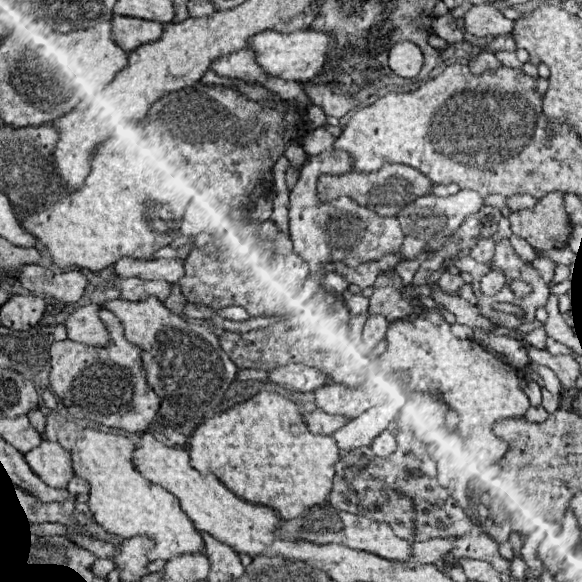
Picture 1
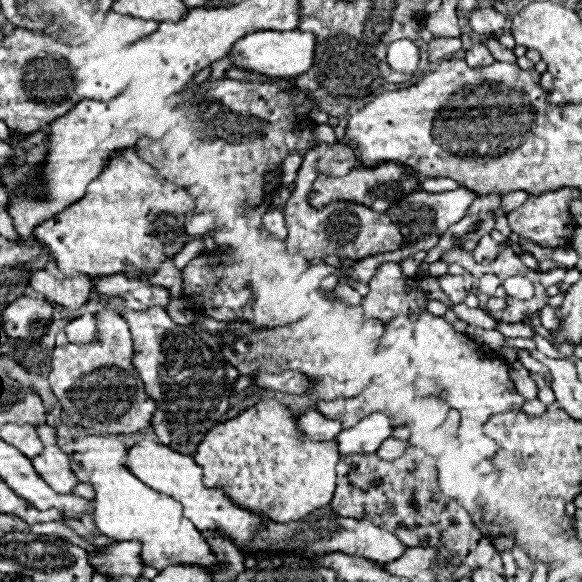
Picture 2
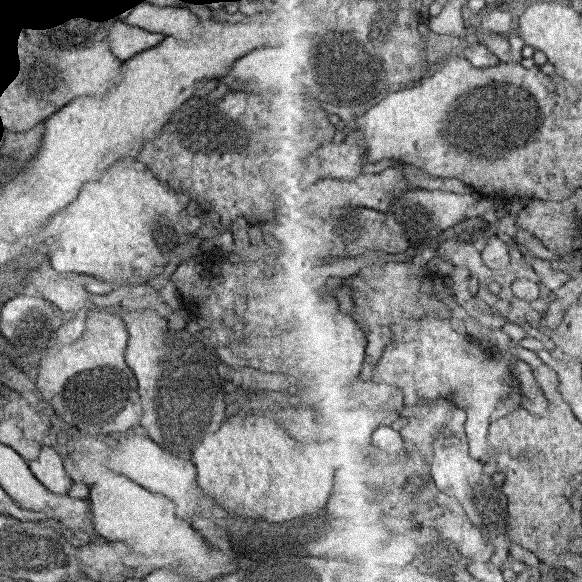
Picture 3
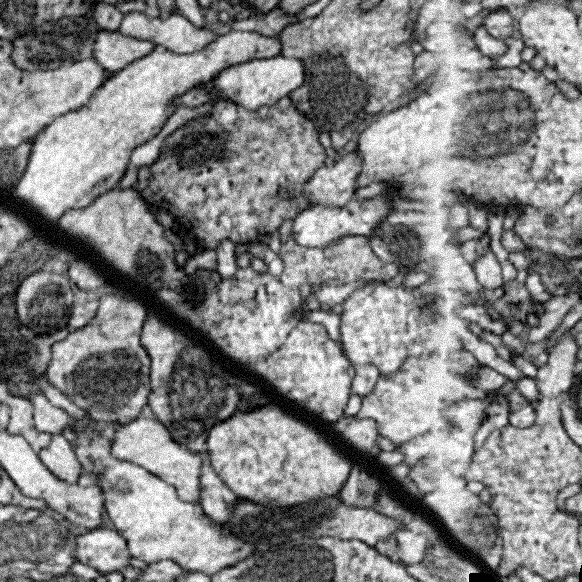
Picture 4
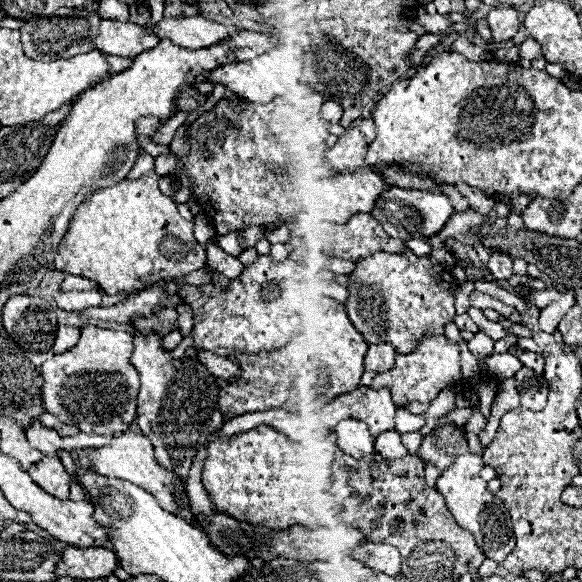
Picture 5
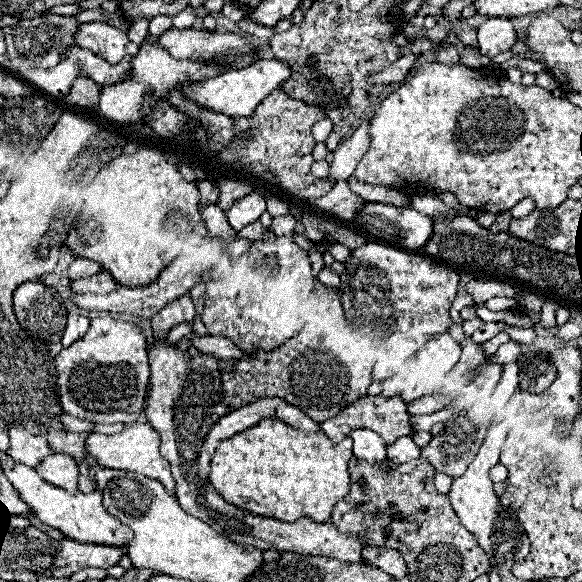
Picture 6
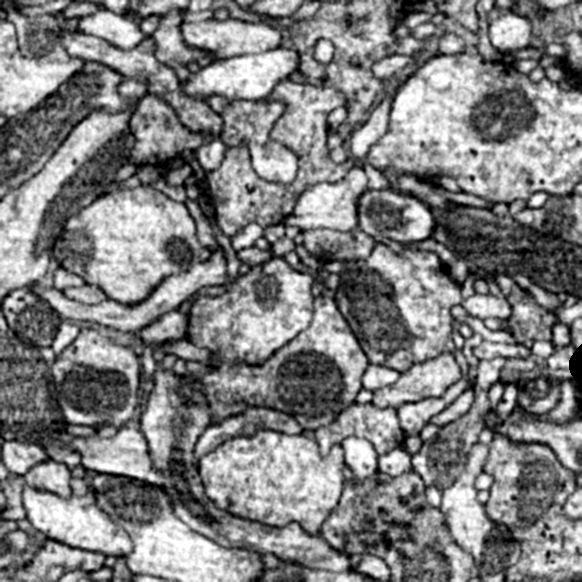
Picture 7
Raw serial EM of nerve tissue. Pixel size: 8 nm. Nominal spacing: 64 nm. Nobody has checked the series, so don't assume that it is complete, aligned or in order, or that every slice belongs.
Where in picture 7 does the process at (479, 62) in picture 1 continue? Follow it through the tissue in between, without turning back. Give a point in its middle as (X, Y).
(449, 43)

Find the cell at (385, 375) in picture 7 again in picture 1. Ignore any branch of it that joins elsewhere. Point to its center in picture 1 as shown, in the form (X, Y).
(376, 326)

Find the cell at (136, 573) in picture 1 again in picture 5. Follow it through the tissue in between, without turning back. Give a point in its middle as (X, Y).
(82, 563)

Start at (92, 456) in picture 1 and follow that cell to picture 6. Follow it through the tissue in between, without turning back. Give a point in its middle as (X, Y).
(168, 541)

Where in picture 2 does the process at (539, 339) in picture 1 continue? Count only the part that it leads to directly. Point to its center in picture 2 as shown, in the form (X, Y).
(511, 331)

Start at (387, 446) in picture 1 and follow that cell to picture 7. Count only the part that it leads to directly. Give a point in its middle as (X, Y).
(398, 462)

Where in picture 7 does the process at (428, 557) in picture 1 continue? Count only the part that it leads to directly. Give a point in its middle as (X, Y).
(368, 565)

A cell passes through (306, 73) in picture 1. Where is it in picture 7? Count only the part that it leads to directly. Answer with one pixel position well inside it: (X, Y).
(245, 77)

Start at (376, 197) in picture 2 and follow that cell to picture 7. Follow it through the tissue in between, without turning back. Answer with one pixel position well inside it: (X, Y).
(335, 207)

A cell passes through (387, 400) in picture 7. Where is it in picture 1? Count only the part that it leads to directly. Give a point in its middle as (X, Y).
(482, 387)

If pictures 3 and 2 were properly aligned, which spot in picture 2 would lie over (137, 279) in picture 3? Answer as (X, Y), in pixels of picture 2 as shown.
(142, 280)

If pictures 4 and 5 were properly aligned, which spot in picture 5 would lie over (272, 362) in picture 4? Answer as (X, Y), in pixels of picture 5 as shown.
(291, 344)

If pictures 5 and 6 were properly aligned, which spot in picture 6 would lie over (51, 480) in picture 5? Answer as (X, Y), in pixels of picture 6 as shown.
(58, 472)

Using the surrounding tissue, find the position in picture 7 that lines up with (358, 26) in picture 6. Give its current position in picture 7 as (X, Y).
(369, 18)

